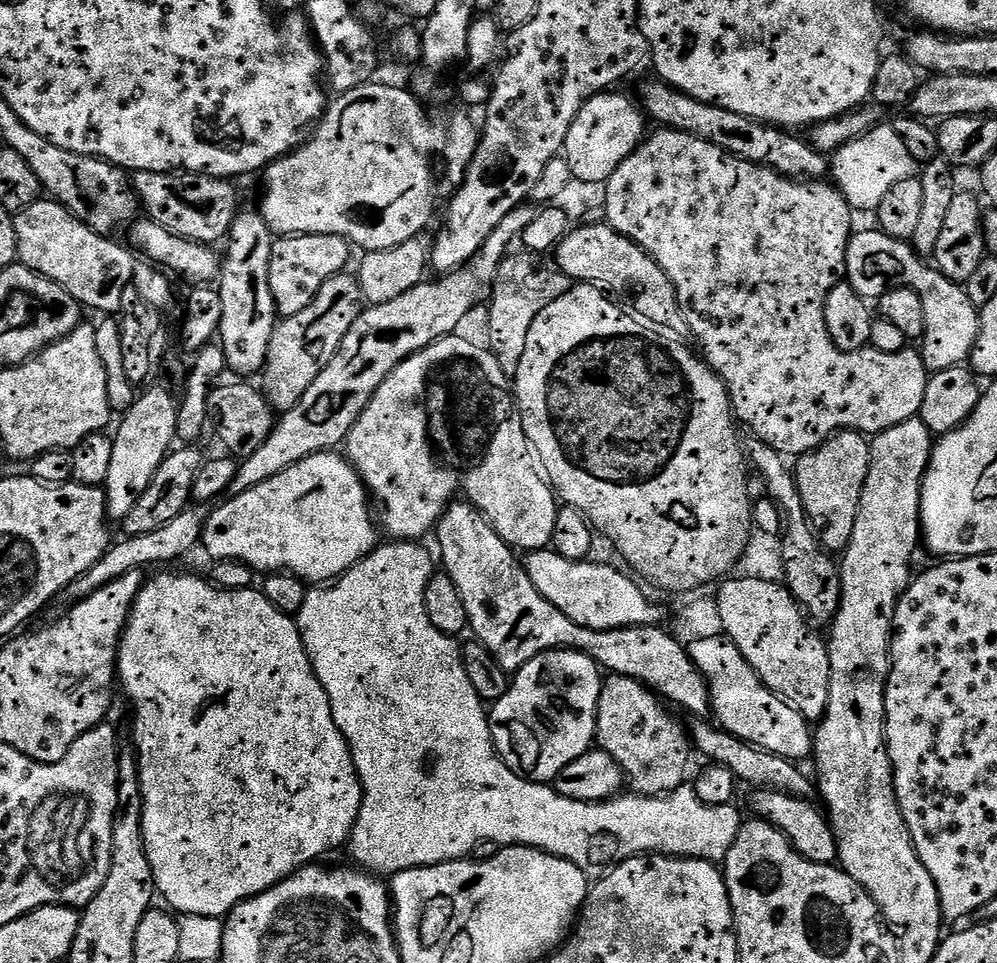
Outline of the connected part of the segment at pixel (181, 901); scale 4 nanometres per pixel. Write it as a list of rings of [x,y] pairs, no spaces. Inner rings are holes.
[[[164,570],[161,576],[156,576],[145,583],[144,589],[138,594],[138,598],[132,607],[132,613],[128,616],[128,625],[124,627],[124,635],[120,638],[120,655],[118,657],[118,680],[122,685],[122,692],[129,696],[136,703],[136,745],[134,751],[138,757],[140,766],[140,789],[144,799],[144,809],[142,810],[142,834],[144,835],[144,848],[148,852],[148,861],[152,877],[156,883],[157,893],[162,897],[163,903],[167,905],[173,913],[188,915],[206,915],[217,916],[219,918],[227,917],[229,912],[234,911],[244,900],[254,898],[266,890],[270,890],[278,882],[282,882],[287,876],[293,874],[300,868],[306,868],[309,864],[315,864],[321,858],[323,852],[328,852],[331,848],[347,845],[351,835],[352,828],[358,818],[358,810],[362,806],[364,791],[360,785],[360,779],[356,773],[356,767],[352,761],[352,755],[348,749],[346,738],[338,730],[338,726],[332,717],[330,710],[330,698],[326,698],[326,690],[322,690],[322,682],[318,682],[316,673],[312,670],[312,659],[306,654],[304,643],[300,637],[300,631],[296,625],[295,619],[287,616],[274,602],[270,602],[264,597],[263,591],[251,588],[217,588],[215,583],[203,580],[200,576],[175,576],[174,573]]]

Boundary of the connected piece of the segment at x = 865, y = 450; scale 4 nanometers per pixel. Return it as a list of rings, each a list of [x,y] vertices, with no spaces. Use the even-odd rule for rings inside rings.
[[[835,432],[814,452],[795,457],[796,489],[820,547],[829,554],[843,553],[854,534],[866,474],[870,470],[872,445],[862,432]]]

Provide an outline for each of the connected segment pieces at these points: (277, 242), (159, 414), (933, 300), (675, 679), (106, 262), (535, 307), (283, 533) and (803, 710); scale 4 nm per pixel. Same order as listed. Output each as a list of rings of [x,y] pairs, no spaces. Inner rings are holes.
[[[306,234],[305,236],[282,236],[272,241],[270,250],[270,294],[274,294],[277,313],[281,317],[298,314],[298,310],[306,310],[310,302],[314,302],[314,294],[330,282],[330,278],[341,275],[354,253],[353,245],[338,234]]]
[[[152,386],[147,390],[141,391],[137,395],[134,406],[129,412],[123,413],[120,429],[114,432],[112,436],[112,445],[114,446],[113,461],[110,462],[110,475],[107,476],[106,482],[102,485],[104,496],[108,499],[108,518],[112,522],[122,522],[134,510],[134,505],[138,503],[138,498],[146,494],[146,486],[158,474],[158,466],[167,458],[168,453],[173,451],[174,443],[177,439],[176,427],[178,426],[178,407],[177,397],[172,397],[166,389],[161,386]]]
[[[857,231],[848,244],[846,283],[869,302],[879,301],[890,290],[909,288],[922,298],[926,310],[926,330],[922,341],[924,365],[929,373],[961,367],[971,357],[980,329],[980,313],[964,293],[963,287],[946,278],[935,267],[928,268],[911,243],[890,238],[884,232]]]
[[[453,502],[449,504],[448,509],[444,511],[444,515],[436,522],[434,529],[434,537],[440,543],[440,556],[438,552],[438,560],[444,563],[442,568],[443,575],[448,576],[453,582],[454,586],[458,586],[458,594],[462,594],[462,606],[466,606],[466,614],[468,615],[468,628],[471,635],[480,643],[486,646],[486,650],[490,650],[490,654],[494,654],[494,658],[498,662],[498,666],[502,666],[504,671],[509,674],[514,674],[526,662],[530,662],[536,656],[541,656],[544,652],[554,652],[557,650],[575,650],[589,656],[594,663],[600,665],[605,673],[614,676],[625,676],[626,678],[634,678],[652,689],[657,696],[663,698],[669,705],[675,706],[677,704],[680,708],[685,708],[689,712],[689,717],[704,718],[709,715],[712,707],[712,699],[708,694],[708,683],[702,678],[702,674],[698,670],[698,666],[694,666],[694,662],[688,656],[688,649],[683,643],[676,638],[671,631],[668,632],[664,626],[657,626],[655,624],[643,624],[642,626],[630,626],[629,628],[615,628],[614,630],[590,630],[586,626],[578,626],[570,618],[566,618],[566,614],[562,614],[562,610],[558,610],[550,602],[546,602],[546,598],[542,598],[542,594],[538,594],[538,590],[534,586],[534,582],[530,582],[530,574],[526,574],[521,557],[499,536],[494,530],[491,522],[485,518],[482,512],[479,512],[473,504],[467,502]]]
[[[41,198],[38,203],[32,203],[30,207],[27,207],[25,211],[15,213],[13,215],[13,224],[15,226],[15,236],[16,236],[16,245],[17,245],[17,257],[20,259],[20,262],[34,270],[36,273],[41,276],[46,277],[50,281],[54,281],[56,284],[62,286],[63,289],[67,290],[71,296],[80,303],[81,307],[85,309],[92,308],[98,310],[100,314],[114,314],[123,302],[126,292],[132,288],[148,305],[164,310],[170,307],[174,302],[174,290],[172,288],[171,282],[168,280],[169,275],[164,273],[161,269],[158,269],[155,265],[152,265],[149,261],[138,257],[135,253],[132,253],[127,247],[126,249],[122,248],[115,239],[111,237],[106,237],[97,234],[96,231],[90,230],[88,226],[77,219],[75,215],[68,208],[62,207],[61,204],[50,198]]]
[[[505,257],[499,266],[498,276],[492,284],[492,295],[488,300],[490,312],[487,343],[491,352],[498,358],[503,372],[510,378],[514,378],[518,372],[518,365],[522,360],[523,351],[526,350],[527,335],[534,318],[572,287],[572,281],[559,268],[549,266],[549,269],[530,260],[531,257],[525,257]]]
[[[336,450],[314,454],[216,507],[209,513],[202,541],[203,551],[208,551],[213,561],[237,560],[260,574],[290,572],[309,586],[339,580],[378,546],[378,524],[370,507],[370,493],[355,466]]]
[[[741,575],[740,580],[732,579],[725,579],[719,585],[719,592],[716,595],[718,613],[721,614],[724,628],[723,635],[732,640],[734,646],[738,646],[738,650],[742,650],[742,658],[750,662],[761,682],[775,696],[781,696],[791,708],[798,710],[809,722],[820,721],[824,716],[830,694],[830,658],[825,637],[815,632],[817,629],[806,619],[800,605],[783,583],[759,580],[746,575]]]

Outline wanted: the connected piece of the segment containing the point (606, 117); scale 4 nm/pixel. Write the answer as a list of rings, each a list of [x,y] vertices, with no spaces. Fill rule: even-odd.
[[[597,94],[587,100],[574,118],[570,134],[566,134],[562,156],[569,164],[573,179],[581,179],[582,182],[608,181],[614,170],[618,170],[618,166],[622,166],[622,162],[626,162],[626,158],[630,158],[630,154],[645,139],[646,116],[637,101],[608,95],[612,94]]]

